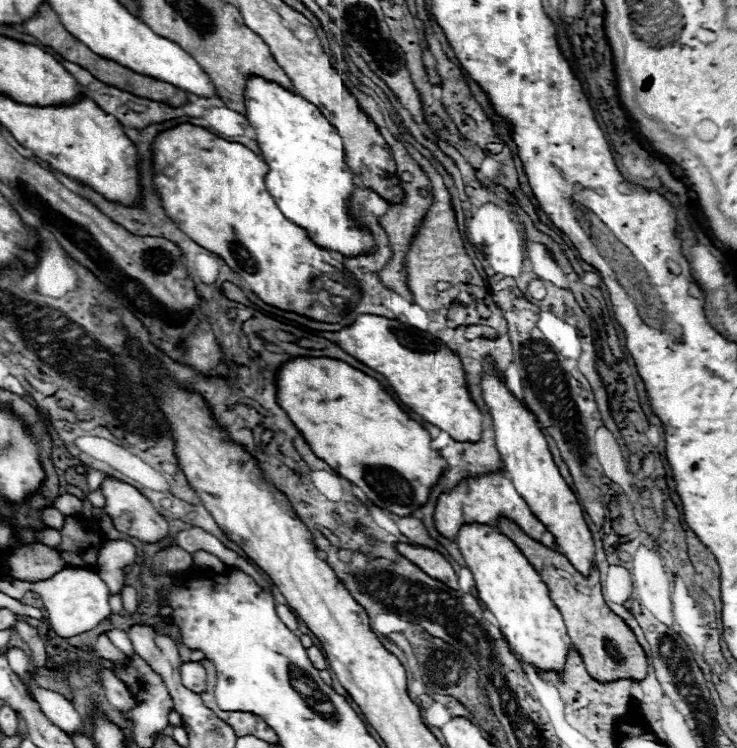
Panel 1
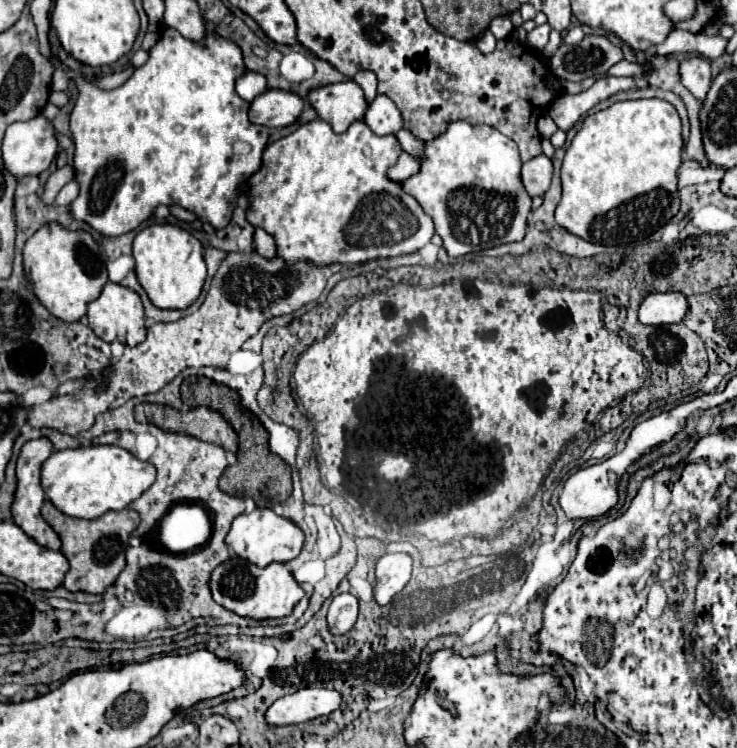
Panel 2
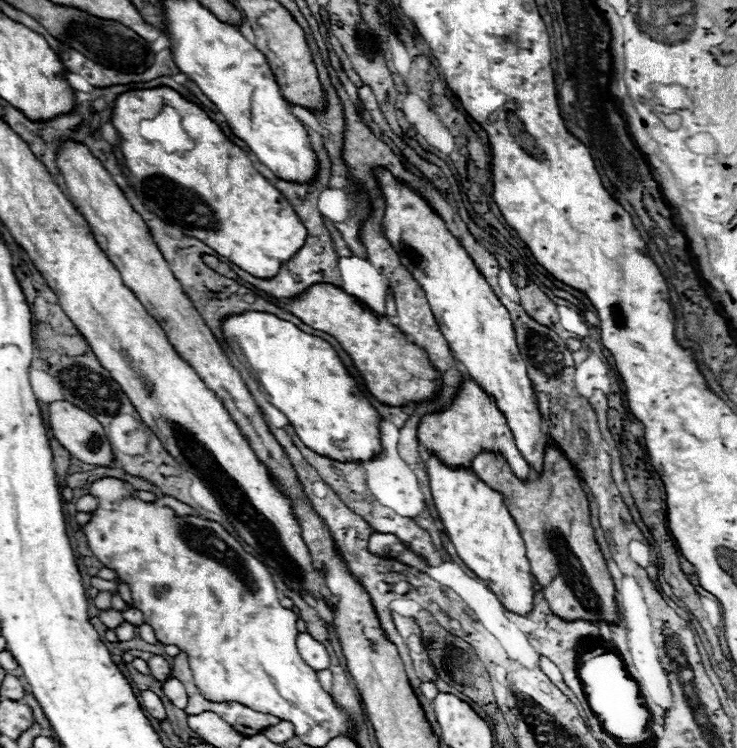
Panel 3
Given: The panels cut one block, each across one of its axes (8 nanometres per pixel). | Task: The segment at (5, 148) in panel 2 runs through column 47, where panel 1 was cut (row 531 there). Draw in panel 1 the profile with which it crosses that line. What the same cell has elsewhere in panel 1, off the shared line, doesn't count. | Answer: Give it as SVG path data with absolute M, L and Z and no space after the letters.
M108 478L100 486L102 486L102 494L106 498L104 512L110 516L112 526L118 532L128 534L128 536L138 538L140 542L148 542L148 544L158 544L158 542L170 538L168 522L156 512L156 508L150 504L150 500L144 494L140 494L134 486L126 484L122 480L116 480L116 478Z

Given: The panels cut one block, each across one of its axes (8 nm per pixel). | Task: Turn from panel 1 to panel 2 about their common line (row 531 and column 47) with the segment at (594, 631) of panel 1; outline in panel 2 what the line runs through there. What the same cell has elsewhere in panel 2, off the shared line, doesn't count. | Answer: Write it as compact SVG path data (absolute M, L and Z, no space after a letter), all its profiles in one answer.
M46 500L42 506L42 516L60 534L62 552L70 562L70 570L64 580L64 586L68 590L72 592L84 590L90 594L102 594L108 586L116 582L118 574L126 566L126 548L128 548L130 534L140 524L140 514L136 510L130 510L130 508L116 510L116 512L112 510L102 514L100 518L84 520L84 518L66 516L50 500Z

